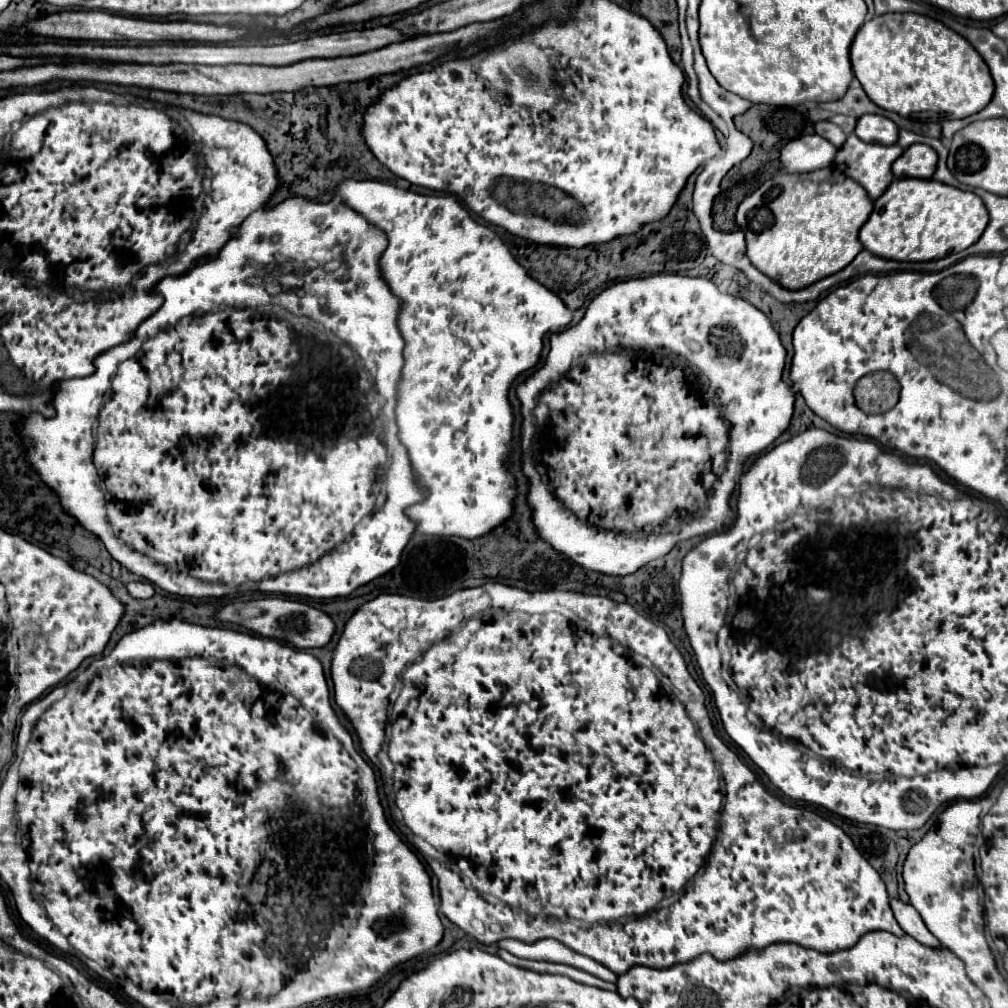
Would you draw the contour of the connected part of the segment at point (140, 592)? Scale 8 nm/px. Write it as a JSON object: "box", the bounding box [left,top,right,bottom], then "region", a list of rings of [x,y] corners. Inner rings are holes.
{"box":[127,582,155,598],"region":[[[129,582],[129,584],[127,584],[127,590],[129,590],[129,594],[135,596],[135,598],[151,598],[151,596],[155,594],[153,586],[147,584],[147,582]]]}

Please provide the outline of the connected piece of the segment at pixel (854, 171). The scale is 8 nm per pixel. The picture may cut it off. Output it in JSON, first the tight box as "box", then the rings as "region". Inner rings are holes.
{"box":[835,134,903,200],"region":[[[851,134],[845,146],[839,148],[835,166],[841,168],[849,178],[859,182],[875,200],[891,184],[891,164],[899,158],[901,152],[903,148],[899,144],[869,144]]]}

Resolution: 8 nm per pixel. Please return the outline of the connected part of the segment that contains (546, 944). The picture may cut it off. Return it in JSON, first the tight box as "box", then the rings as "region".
{"box":[497,938,617,982],"region":[[[549,938],[549,940],[537,940],[533,944],[527,942],[517,942],[517,940],[501,940],[497,942],[499,948],[505,948],[507,952],[511,952],[517,958],[535,958],[535,960],[545,960],[545,962],[557,962],[557,964],[569,964],[569,966],[577,966],[601,980],[609,980],[609,982],[617,982],[617,974],[611,972],[609,968],[605,968],[603,964],[585,958],[573,950],[569,950],[567,946],[561,946],[561,942]]]}

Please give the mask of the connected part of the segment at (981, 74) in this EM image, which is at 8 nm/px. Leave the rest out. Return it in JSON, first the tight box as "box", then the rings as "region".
{"box":[851,12,995,118],"region":[[[913,12],[883,14],[865,22],[851,44],[851,64],[867,96],[899,116],[929,110],[967,118],[991,102],[995,88],[985,60],[961,34]]]}

